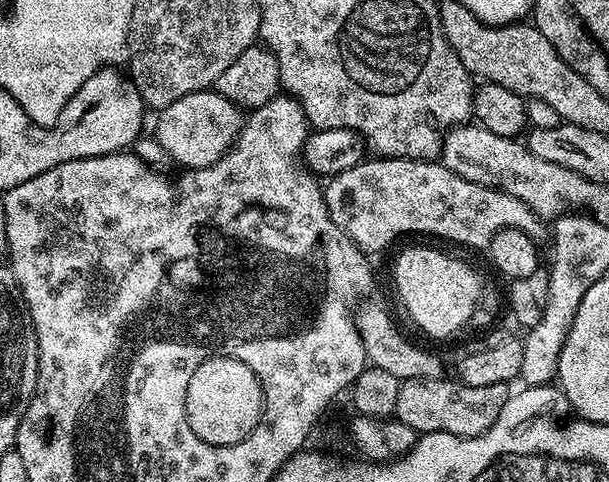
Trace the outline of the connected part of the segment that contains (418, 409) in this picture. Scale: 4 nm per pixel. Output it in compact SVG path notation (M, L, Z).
M413 378L402 381L397 391L394 419L416 432L444 432L454 436L480 436L497 422L497 414L505 406L509 395L508 385L469 386L451 378Z

